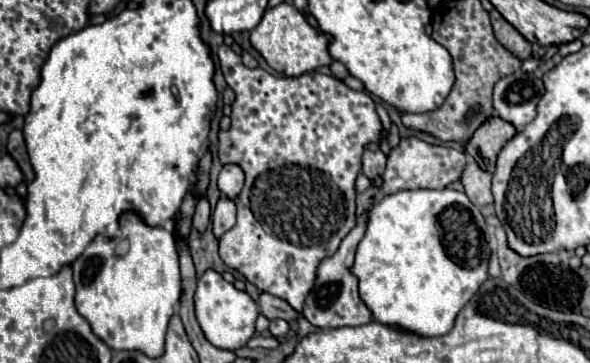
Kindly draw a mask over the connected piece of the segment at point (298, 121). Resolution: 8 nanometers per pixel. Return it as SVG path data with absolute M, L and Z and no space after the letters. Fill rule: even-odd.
M227 45L219 47L217 57L219 57L219 65L221 65L221 71L223 71L223 77L225 77L227 85L237 95L235 103L231 107L233 109L231 111L231 129L219 133L219 159L221 159L221 163L235 163L245 171L245 187L235 199L235 203L237 203L237 223L235 223L233 229L229 229L227 233L223 233L219 237L219 255L227 263L227 267L239 271L249 283L253 283L255 287L259 287L265 293L271 293L279 299L285 299L295 311L301 311L303 301L305 301L307 293L311 291L311 285L315 283L315 269L317 269L319 261L323 257L335 253L335 249L339 249L339 243L343 241L343 237L355 225L355 179L361 171L361 155L363 155L367 143L379 141L379 133L381 133L383 125L379 121L379 115L375 111L375 103L369 97L369 93L353 91L343 81L335 79L333 75L321 75L321 73L313 71L313 73L305 73L301 77L273 77L271 73L267 73L259 67L257 69L247 69L241 63L241 57Z

